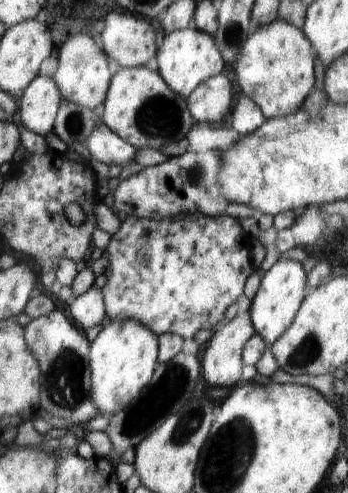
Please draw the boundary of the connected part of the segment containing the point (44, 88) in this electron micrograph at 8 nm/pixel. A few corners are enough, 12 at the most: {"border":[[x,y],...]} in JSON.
{"border":[[38,75],[21,100],[30,131],[55,132],[63,94]]}

